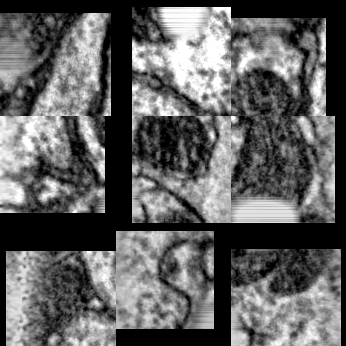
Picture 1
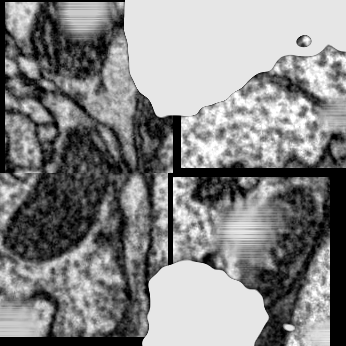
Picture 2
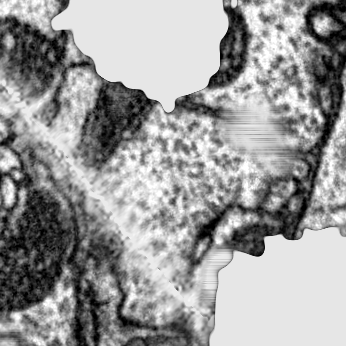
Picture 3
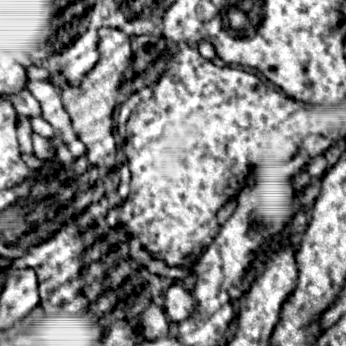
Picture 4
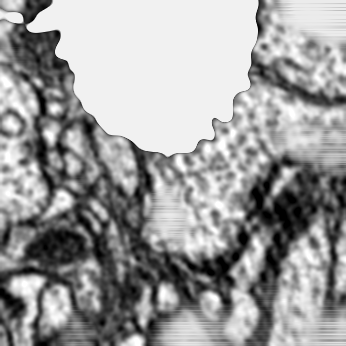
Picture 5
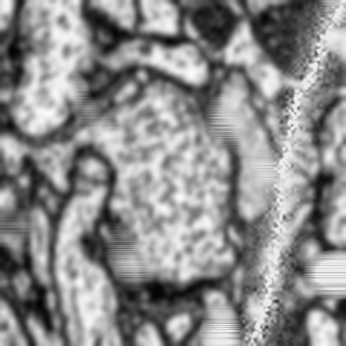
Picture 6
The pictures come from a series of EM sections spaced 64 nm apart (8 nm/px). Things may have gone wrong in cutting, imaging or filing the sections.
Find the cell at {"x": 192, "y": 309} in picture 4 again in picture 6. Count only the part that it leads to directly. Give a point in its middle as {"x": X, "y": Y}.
{"x": 179, "y": 325}

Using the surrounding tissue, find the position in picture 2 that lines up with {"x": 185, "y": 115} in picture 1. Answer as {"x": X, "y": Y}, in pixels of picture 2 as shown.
{"x": 316, "y": 116}

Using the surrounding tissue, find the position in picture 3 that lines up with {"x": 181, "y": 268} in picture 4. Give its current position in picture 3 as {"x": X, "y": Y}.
{"x": 170, "y": 325}

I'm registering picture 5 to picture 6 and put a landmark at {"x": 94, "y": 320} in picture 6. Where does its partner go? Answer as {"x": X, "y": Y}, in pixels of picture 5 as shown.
{"x": 293, "y": 284}

